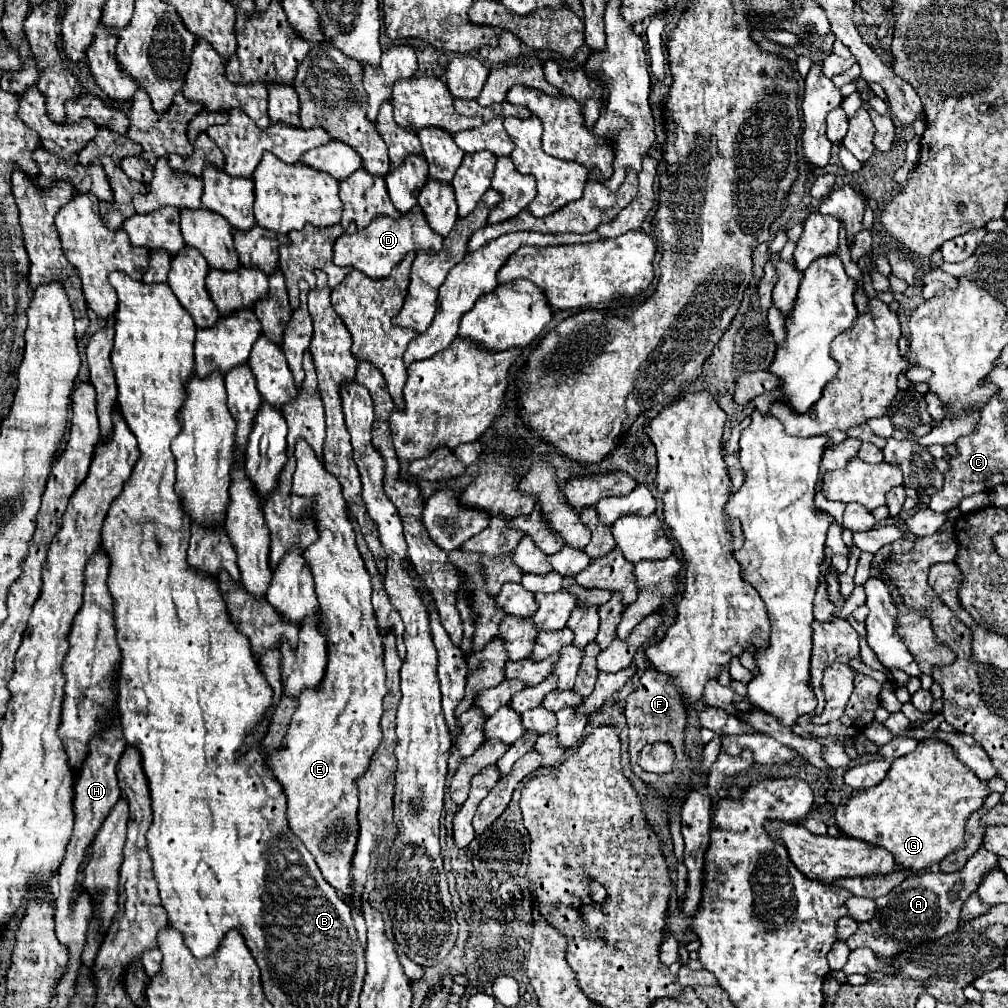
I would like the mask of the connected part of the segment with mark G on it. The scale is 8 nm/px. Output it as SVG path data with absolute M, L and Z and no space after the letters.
M928 738L918 742L918 748L914 752L896 758L880 784L854 792L846 804L840 804L836 808L834 816L836 826L844 836L854 836L868 844L882 846L892 852L898 868L918 872L938 864L942 858L964 846L964 824L968 816L984 804L988 794L990 788L982 784L978 776L954 756L948 744L938 742L936 738Z

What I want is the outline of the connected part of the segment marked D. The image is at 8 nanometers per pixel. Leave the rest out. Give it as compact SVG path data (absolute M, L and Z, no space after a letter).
M414 206L412 210L410 210L410 214L402 214L400 218L384 218L384 216L380 216L380 218L374 218L364 230L358 230L358 232L354 232L354 234L342 234L338 240L336 240L336 244L334 244L334 264L336 266L352 266L352 268L356 268L356 270L360 270L360 272L364 272L366 276L370 276L370 278L386 278L388 274L390 274L390 270L410 252L410 250L440 250L442 248L442 240L444 238L440 238L440 234L436 234L430 226L428 226L428 220L424 218L424 212L420 210L420 206Z

